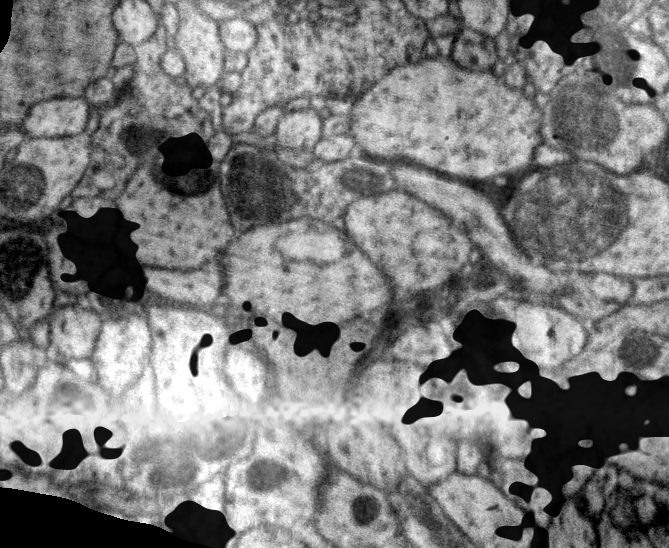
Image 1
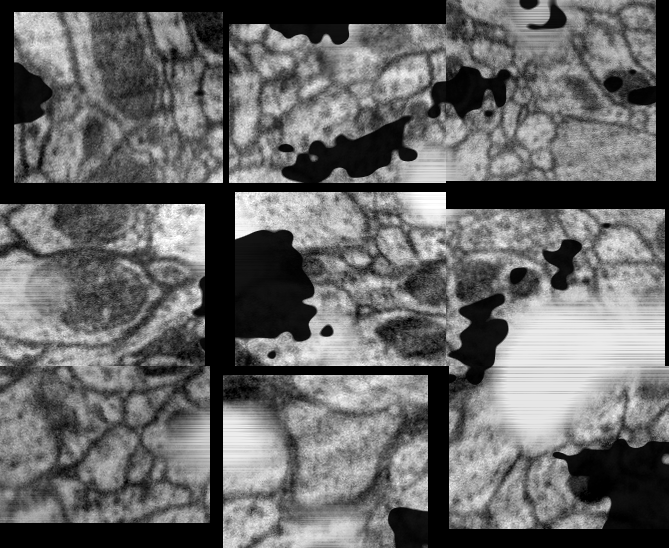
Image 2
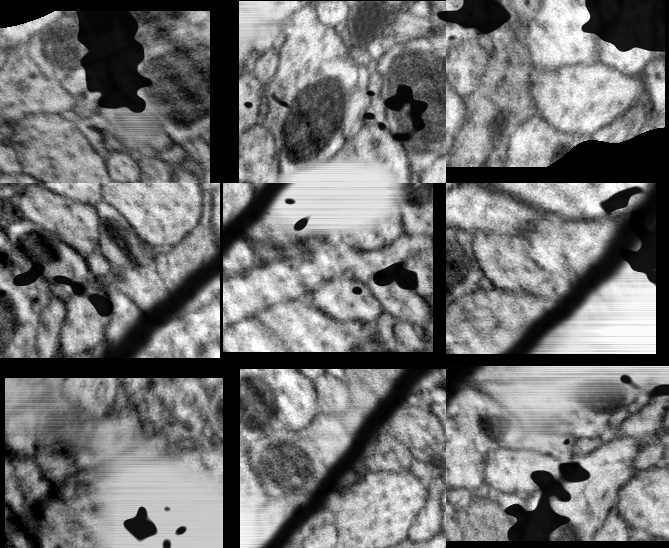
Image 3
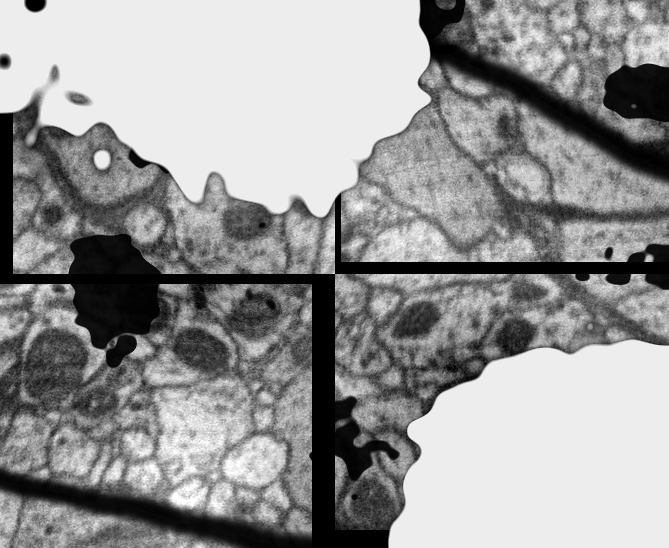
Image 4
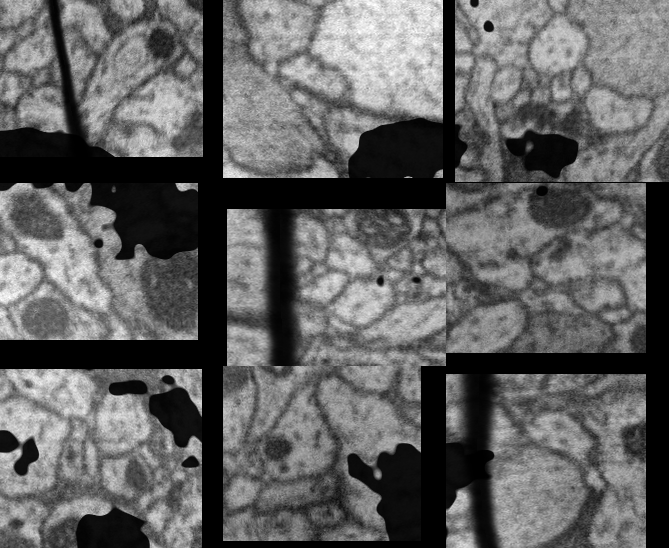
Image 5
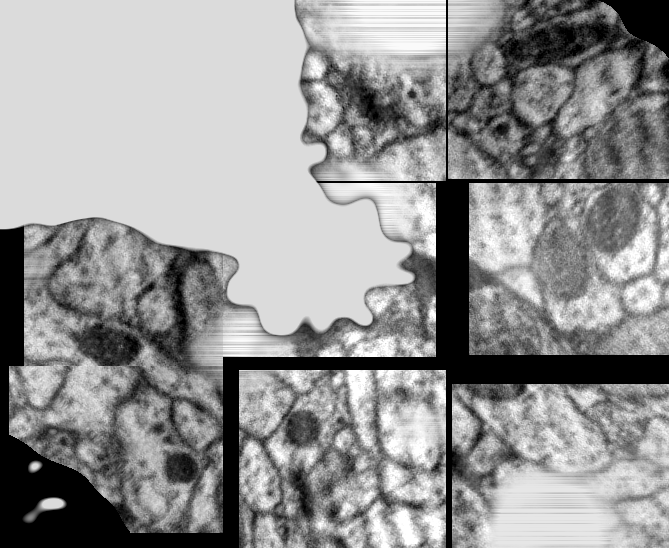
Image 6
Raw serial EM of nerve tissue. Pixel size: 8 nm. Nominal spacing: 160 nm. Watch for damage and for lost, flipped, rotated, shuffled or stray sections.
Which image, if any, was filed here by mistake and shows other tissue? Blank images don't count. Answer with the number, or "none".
none

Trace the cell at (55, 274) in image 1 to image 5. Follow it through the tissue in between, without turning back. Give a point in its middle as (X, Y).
(122, 418)

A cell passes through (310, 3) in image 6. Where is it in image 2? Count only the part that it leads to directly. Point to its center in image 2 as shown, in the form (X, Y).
(453, 131)

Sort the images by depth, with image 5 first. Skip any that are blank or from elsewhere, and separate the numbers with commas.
5, 4, 3, 6, 1, 2

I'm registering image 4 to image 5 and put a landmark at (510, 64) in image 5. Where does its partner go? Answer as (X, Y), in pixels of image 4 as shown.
(193, 468)

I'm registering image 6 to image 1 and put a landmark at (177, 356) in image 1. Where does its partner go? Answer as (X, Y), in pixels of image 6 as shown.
(102, 247)

